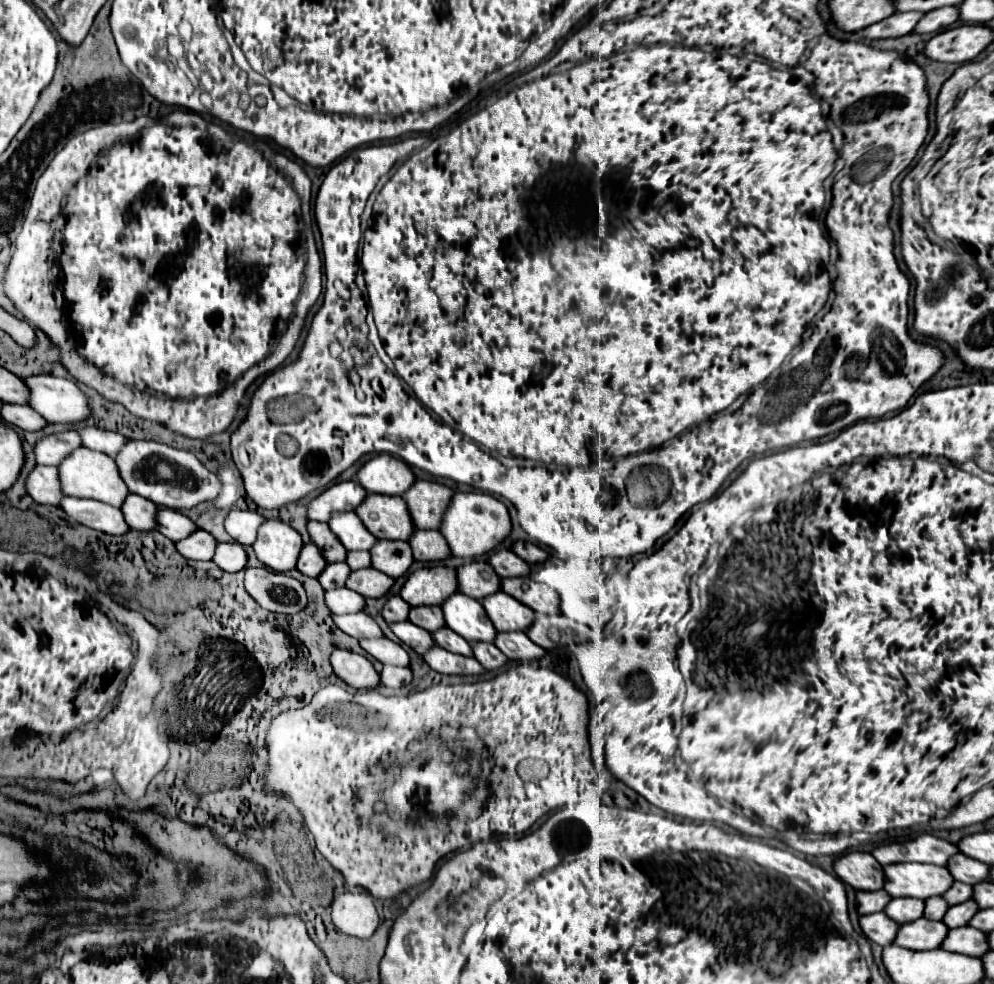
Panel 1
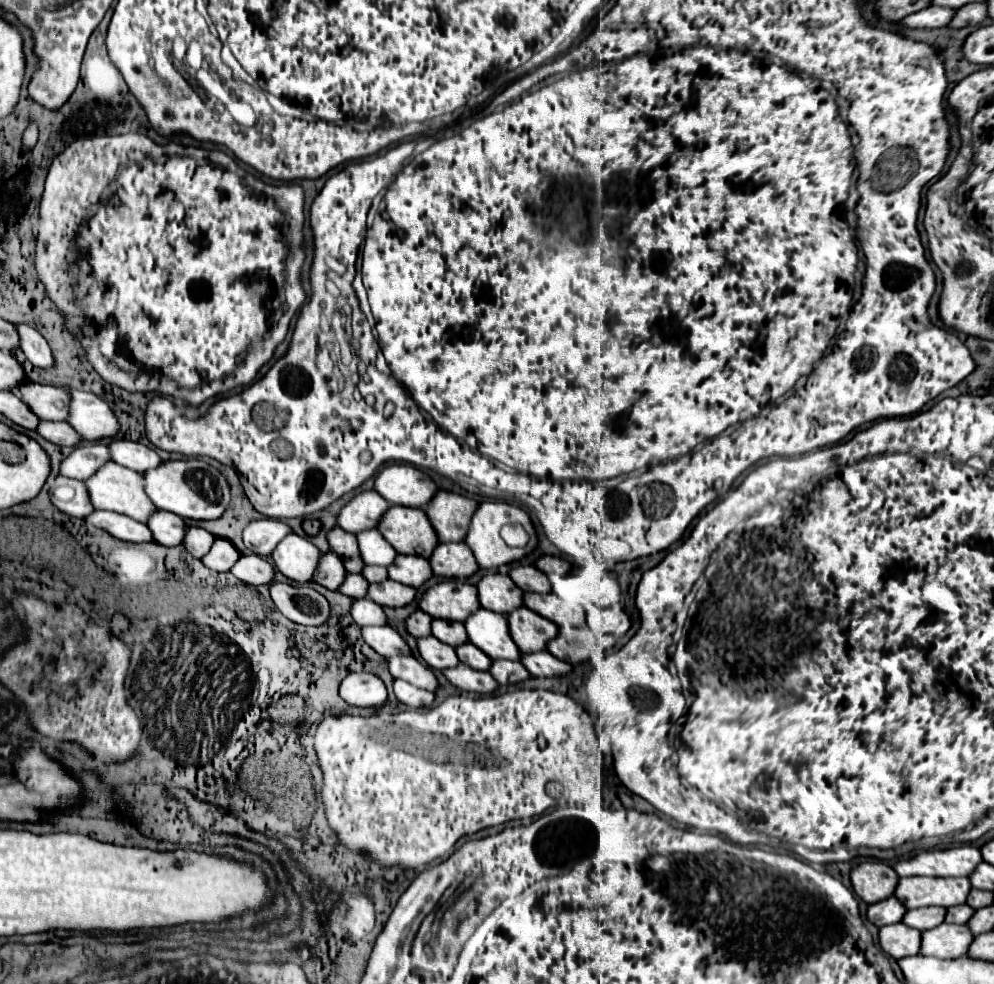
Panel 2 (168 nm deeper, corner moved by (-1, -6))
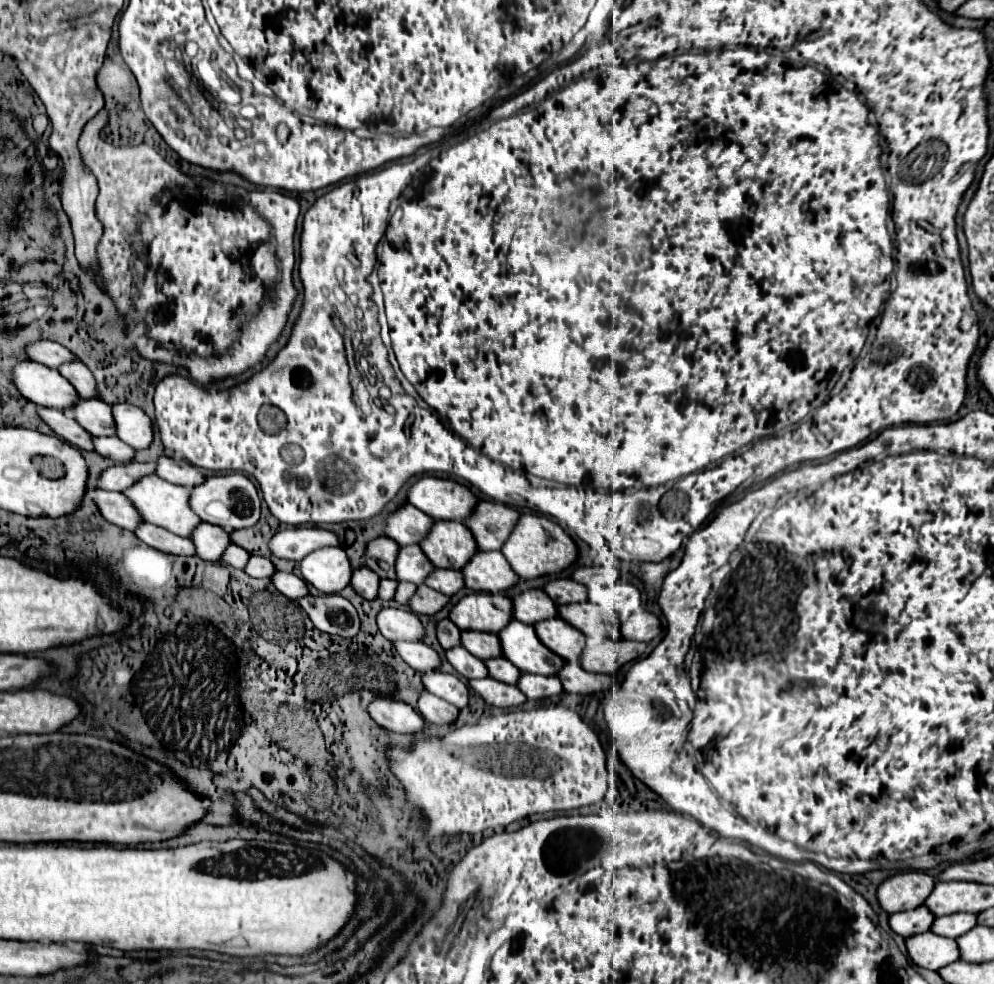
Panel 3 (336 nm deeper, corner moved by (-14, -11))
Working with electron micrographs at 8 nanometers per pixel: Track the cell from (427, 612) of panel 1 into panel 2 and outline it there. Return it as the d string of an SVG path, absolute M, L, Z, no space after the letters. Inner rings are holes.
M434 620L432 622L432 636L438 638L444 644L450 644L452 648L462 646L468 642L466 628L462 622L448 622L448 620Z

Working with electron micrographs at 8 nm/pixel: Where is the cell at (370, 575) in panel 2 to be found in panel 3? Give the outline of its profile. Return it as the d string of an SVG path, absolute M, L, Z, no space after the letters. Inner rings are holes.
M397 581L397 591L395 591L395 601L405 605L407 599L415 593L417 585L415 583L407 583L407 581Z

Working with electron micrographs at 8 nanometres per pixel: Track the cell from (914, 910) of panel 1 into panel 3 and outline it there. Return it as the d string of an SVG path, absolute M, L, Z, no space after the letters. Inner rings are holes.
M951 913L945 917L937 917L931 925L933 933L939 933L943 937L959 937L967 933L971 927L975 927L975 915L973 913Z

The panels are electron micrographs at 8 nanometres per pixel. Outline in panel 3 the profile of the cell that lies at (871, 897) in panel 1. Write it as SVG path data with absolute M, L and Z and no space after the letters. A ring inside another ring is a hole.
M921 905L921 907L915 907L911 911L901 911L901 913L889 915L889 925L897 935L909 937L915 933L929 931L933 919L935 919L935 915L931 915L931 911Z

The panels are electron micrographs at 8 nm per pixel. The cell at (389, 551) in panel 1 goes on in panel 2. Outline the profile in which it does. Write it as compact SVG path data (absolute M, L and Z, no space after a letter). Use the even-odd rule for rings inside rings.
M398 556L394 560L394 564L388 568L388 574L392 580L412 586L412 588L420 588L426 580L432 578L432 566L426 558L420 556Z

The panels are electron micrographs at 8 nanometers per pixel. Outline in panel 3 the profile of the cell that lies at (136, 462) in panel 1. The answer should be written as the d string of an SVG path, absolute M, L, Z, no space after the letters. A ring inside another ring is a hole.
M227 473L227 475L211 475L205 477L203 485L195 485L191 489L191 509L199 515L201 521L207 521L211 525L219 525L225 531L251 527L259 521L259 509L261 501L257 495L255 485L241 473Z

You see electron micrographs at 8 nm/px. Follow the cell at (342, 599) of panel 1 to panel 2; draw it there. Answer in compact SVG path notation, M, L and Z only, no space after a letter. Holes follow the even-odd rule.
M356 600L352 606L352 618L358 626L386 626L388 618L384 614L384 608L374 604L372 600Z

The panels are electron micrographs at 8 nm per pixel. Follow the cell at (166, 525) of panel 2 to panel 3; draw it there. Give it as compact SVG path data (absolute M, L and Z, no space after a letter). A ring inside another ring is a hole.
M199 523L189 539L195 543L195 555L205 561L219 561L225 547L229 545L229 533L223 527L211 523Z

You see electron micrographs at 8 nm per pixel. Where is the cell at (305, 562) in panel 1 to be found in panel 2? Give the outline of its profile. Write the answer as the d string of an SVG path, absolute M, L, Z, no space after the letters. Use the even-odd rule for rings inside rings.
M328 552L322 556L322 562L314 574L314 582L326 586L328 590L338 590L342 586L346 578L346 568L342 558L338 558L338 554Z

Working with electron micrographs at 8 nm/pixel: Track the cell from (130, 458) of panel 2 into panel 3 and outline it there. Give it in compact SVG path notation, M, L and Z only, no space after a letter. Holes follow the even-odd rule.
M157 457L155 461L157 469L157 477L175 483L175 485L183 485L183 487L195 487L195 483L203 483L205 475L193 467L191 463L187 463L185 459L173 459L173 457Z

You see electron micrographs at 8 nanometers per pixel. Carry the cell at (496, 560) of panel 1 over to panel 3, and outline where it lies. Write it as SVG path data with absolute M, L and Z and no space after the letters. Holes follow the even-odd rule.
M551 579L543 585L543 591L553 599L555 605L581 603L587 599L587 589L573 579Z

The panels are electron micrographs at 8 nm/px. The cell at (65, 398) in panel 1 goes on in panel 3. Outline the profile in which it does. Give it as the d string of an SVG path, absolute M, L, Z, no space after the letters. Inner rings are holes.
M115 403L111 405L111 413L115 419L115 435L131 445L133 449L147 449L153 441L151 419L135 405Z

